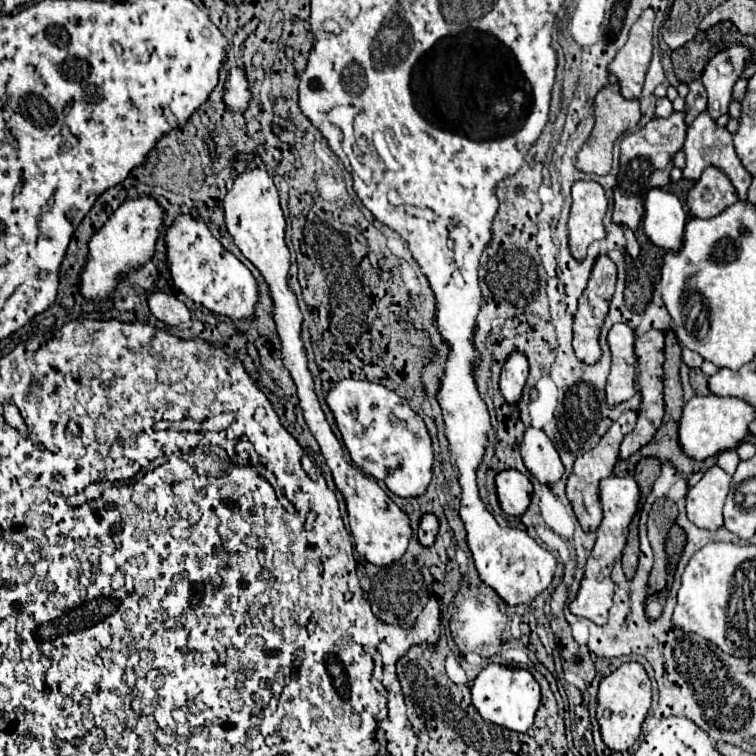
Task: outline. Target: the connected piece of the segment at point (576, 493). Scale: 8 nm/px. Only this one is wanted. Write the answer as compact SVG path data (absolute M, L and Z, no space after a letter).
M633 410L623 412L619 416L619 420L605 432L605 436L599 440L599 444L593 450L589 450L589 452L581 454L579 458L575 458L573 470L571 470L569 478L567 478L567 500L571 502L573 512L575 512L579 524L581 524L581 528L585 532L595 532L597 526L599 526L599 522L601 522L599 482L601 482L601 478L613 474L613 466L615 466L617 456L619 456L619 444L625 438L625 434L629 434L633 430L635 422L637 422L637 412L633 412Z

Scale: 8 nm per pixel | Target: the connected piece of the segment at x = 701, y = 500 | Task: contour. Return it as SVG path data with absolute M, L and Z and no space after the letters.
M713 466L687 492L687 518L703 530L723 526L723 504L730 490L732 476L719 466Z

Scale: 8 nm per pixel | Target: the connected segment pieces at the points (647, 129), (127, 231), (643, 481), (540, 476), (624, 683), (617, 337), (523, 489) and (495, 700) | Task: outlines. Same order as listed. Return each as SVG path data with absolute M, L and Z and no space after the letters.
M673 112L667 118L653 118L641 130L621 140L619 176L613 190L613 222L635 230L643 218L643 200L651 188L663 188L669 184L669 172L673 168L673 156L683 148L685 140L685 112Z
M153 198L127 200L125 204L121 204L109 218L109 222L89 242L89 262L85 264L85 270L81 274L83 296L91 300L107 298L113 286L117 284L121 272L129 272L151 260L161 224L163 224L163 210Z
M641 458L635 468L635 480L639 488L651 488L655 478L659 476L659 470L661 470L661 464L657 458Z
M533 426L525 428L523 442L521 442L521 458L527 470L541 484L551 484L559 480L563 474L563 464L551 440L545 436L543 430L537 430Z
M625 662L615 672L605 676L597 694L597 722L607 748L623 752L633 746L641 734L641 724L651 706L651 682L645 668L637 662Z
M613 324L607 342L611 348L611 372L605 384L605 404L613 408L635 394L637 356L633 352L633 330L627 324Z
M507 468L497 472L495 484L497 484L497 498L503 512L511 516L521 516L527 510L533 494L533 486L529 478L517 472L515 468Z
M487 664L475 678L471 688L473 706L483 720L505 726L515 732L527 732L533 724L535 712L541 702L541 692L537 680L523 668L507 668L501 664Z

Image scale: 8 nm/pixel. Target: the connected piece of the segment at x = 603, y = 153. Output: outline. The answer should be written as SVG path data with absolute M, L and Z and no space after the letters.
M611 82L609 86L605 86L597 96L595 96L595 102L593 102L593 108L595 108L595 126L593 126L593 132L589 134L589 140L581 146L581 150L577 152L577 168L581 172L587 172L587 174L597 174L597 176L605 176L609 174L611 170L611 150L613 150L613 142L629 128L635 128L639 118L641 118L641 112L639 112L639 102L637 100L625 100L621 94L619 94L619 86L615 82Z

